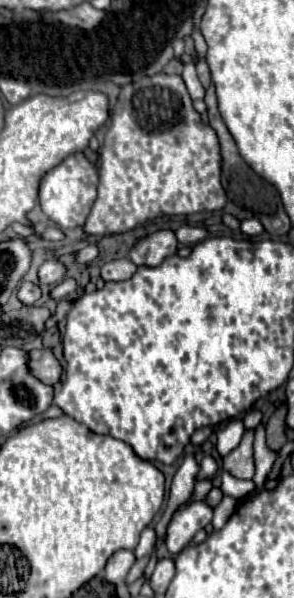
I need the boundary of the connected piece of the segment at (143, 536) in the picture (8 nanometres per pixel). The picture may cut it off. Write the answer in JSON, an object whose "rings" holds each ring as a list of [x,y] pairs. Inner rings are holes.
{"rings":[[[146,527],[146,529],[140,533],[140,543],[138,543],[138,547],[134,549],[136,559],[140,559],[140,557],[148,555],[148,553],[152,551],[154,543],[156,543],[156,531],[154,531],[152,527]]]}

